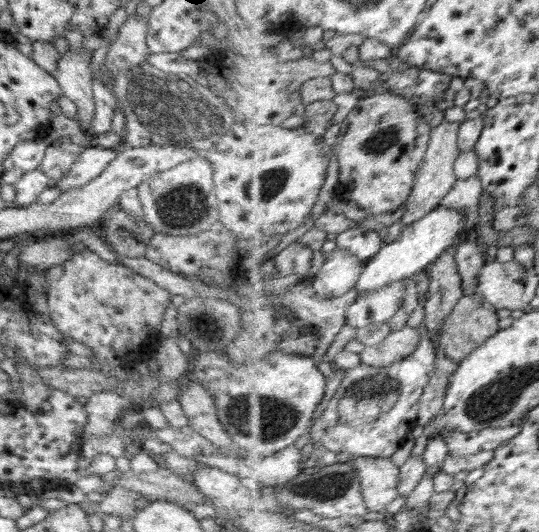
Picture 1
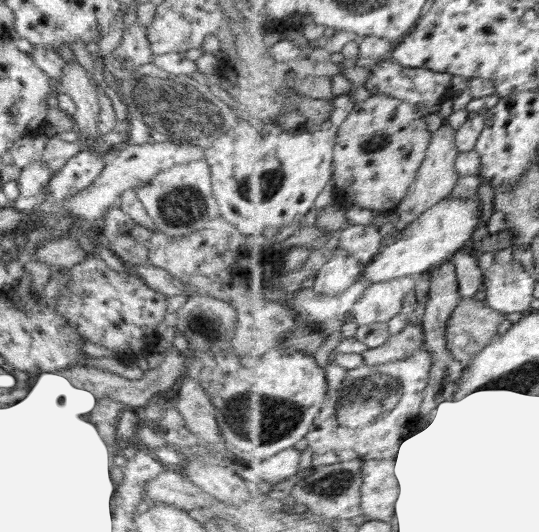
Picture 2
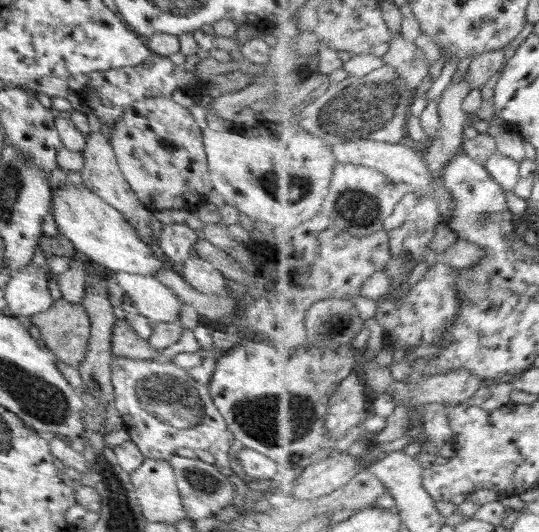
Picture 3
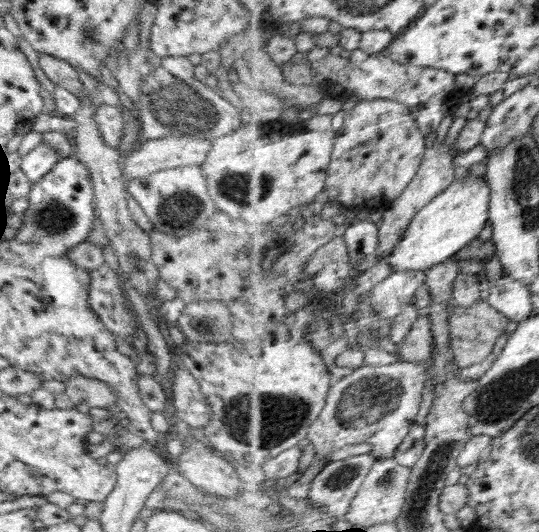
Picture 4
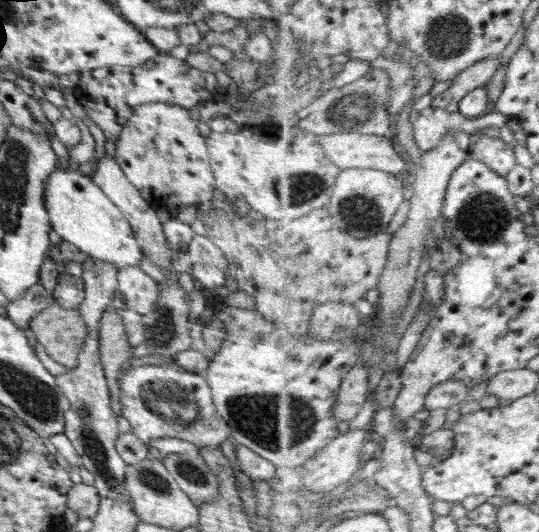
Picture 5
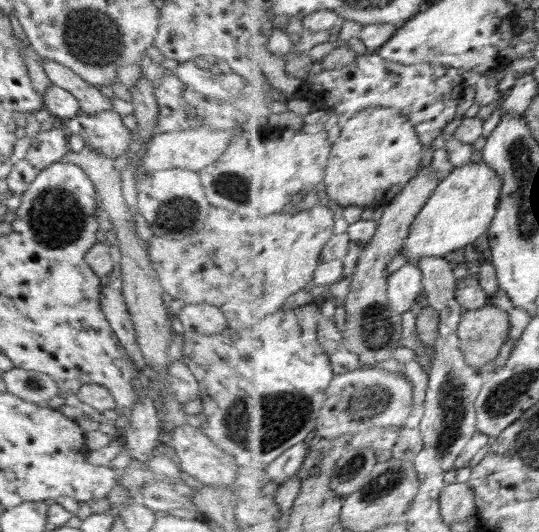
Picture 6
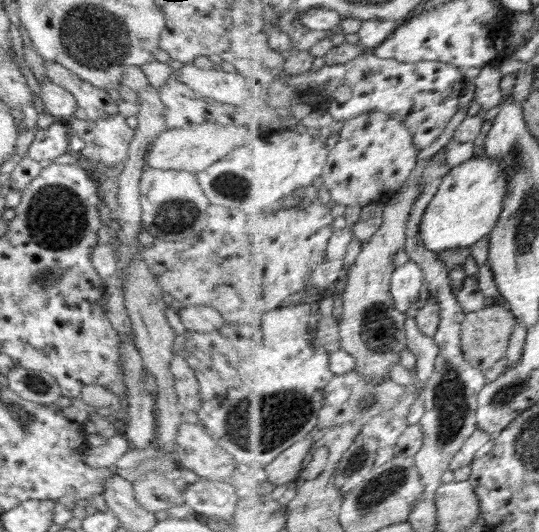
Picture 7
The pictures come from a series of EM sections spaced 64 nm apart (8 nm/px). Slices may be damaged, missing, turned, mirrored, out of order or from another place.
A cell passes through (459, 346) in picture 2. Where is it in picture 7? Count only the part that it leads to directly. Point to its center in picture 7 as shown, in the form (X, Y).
(487, 336)

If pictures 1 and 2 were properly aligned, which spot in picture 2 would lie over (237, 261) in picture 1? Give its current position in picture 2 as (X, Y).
(237, 261)

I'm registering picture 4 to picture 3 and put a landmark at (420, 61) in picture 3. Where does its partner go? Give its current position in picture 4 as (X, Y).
(118, 61)

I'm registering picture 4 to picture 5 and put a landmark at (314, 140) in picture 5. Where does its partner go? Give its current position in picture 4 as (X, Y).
(224, 140)

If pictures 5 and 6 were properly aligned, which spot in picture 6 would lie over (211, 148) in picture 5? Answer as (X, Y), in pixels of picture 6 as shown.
(327, 148)

